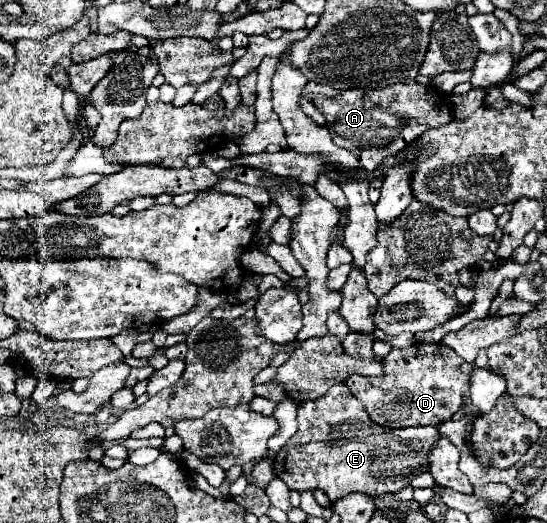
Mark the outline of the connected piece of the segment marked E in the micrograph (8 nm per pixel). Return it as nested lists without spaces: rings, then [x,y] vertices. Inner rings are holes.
[[[336,384],[328,390],[326,396],[318,400],[308,400],[298,404],[298,432],[288,440],[286,446],[274,456],[274,472],[282,478],[288,488],[304,492],[304,490],[322,490],[332,502],[344,498],[352,492],[364,492],[370,496],[378,496],[384,492],[398,492],[410,484],[410,480],[428,470],[428,456],[432,446],[436,446],[438,426],[418,426],[418,428],[398,428],[390,430],[378,426],[370,420],[366,408],[346,384]]]

